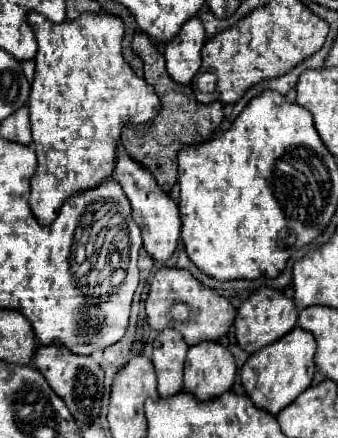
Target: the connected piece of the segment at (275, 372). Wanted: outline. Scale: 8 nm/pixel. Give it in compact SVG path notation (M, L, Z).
M298 326L290 330L286 336L282 336L278 342L272 342L254 352L240 370L240 380L250 400L276 416L312 382L312 376L316 372L314 352L316 352L314 336Z

